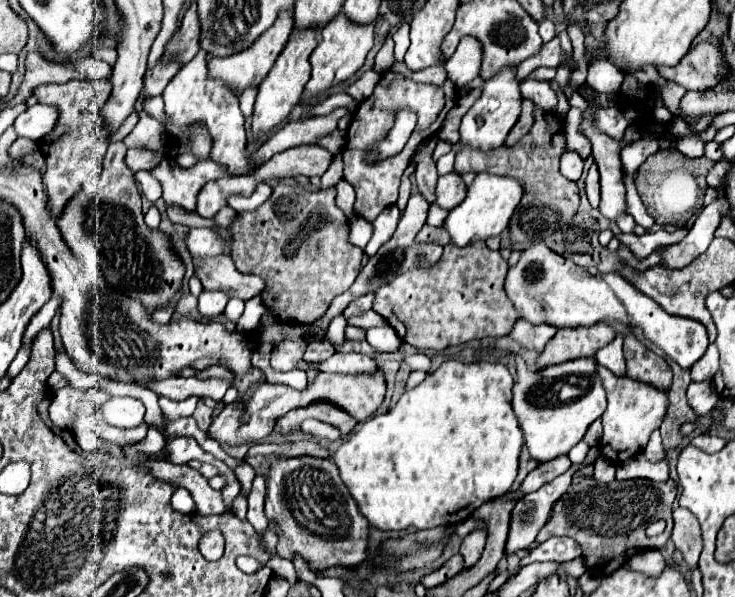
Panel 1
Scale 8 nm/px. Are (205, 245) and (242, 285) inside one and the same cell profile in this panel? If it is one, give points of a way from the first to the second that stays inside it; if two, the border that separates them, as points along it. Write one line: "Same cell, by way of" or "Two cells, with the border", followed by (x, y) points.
Two cells, with the border (193, 259), (203, 260), (208, 258), (219, 258), (225, 256)

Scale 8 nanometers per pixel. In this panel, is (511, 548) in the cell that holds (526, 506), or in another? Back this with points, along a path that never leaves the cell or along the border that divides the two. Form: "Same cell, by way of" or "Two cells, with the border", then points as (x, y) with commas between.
Same cell, by way of (516, 525)

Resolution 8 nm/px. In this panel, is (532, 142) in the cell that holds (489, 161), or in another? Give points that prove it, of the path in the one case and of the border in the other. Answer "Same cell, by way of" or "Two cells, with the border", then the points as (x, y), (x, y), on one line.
Same cell, by way of (510, 152)

